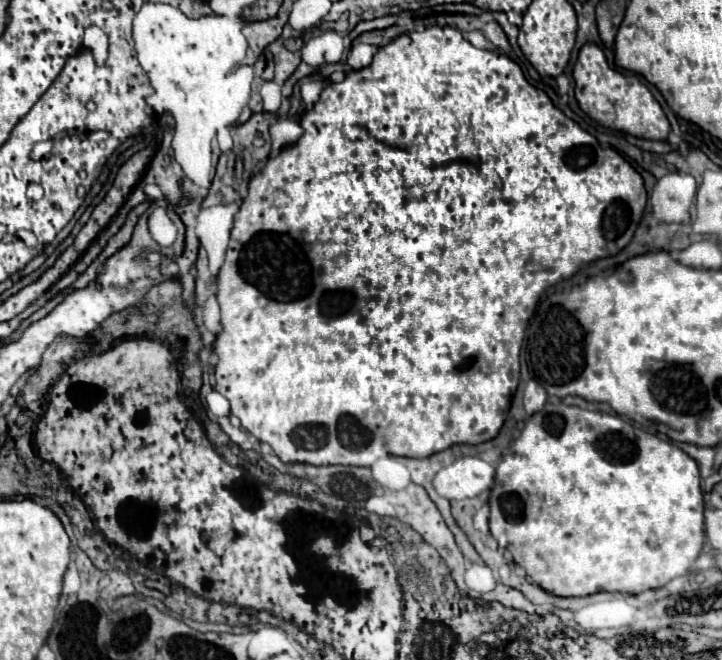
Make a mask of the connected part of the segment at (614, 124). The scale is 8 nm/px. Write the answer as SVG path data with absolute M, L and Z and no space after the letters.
M586 43L580 49L578 61L574 65L574 83L580 109L600 125L642 139L664 141L668 137L670 123L652 91L636 75L624 75L610 69L604 51L596 43Z

